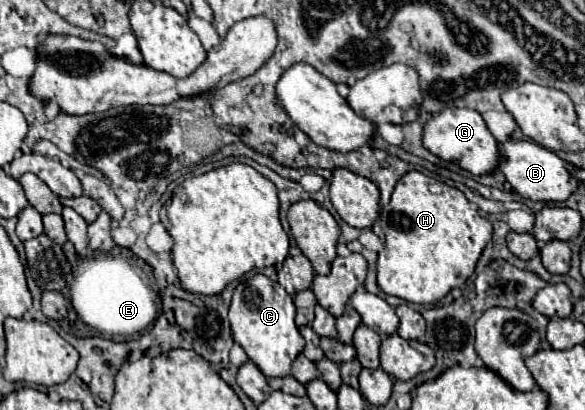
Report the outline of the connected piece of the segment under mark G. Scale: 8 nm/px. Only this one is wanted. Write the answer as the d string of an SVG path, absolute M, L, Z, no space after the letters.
M446 108L424 126L424 146L442 160L456 162L474 176L490 174L500 164L498 140L488 130L482 114L470 108Z

